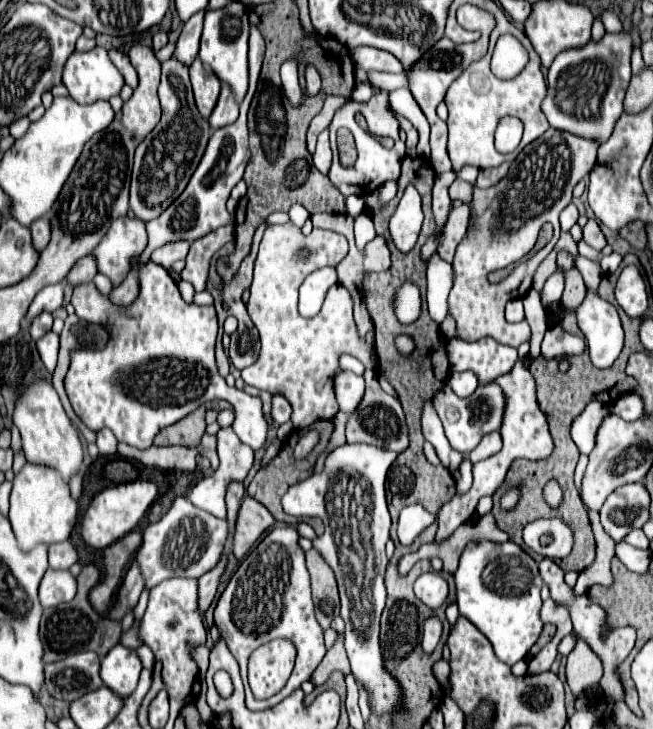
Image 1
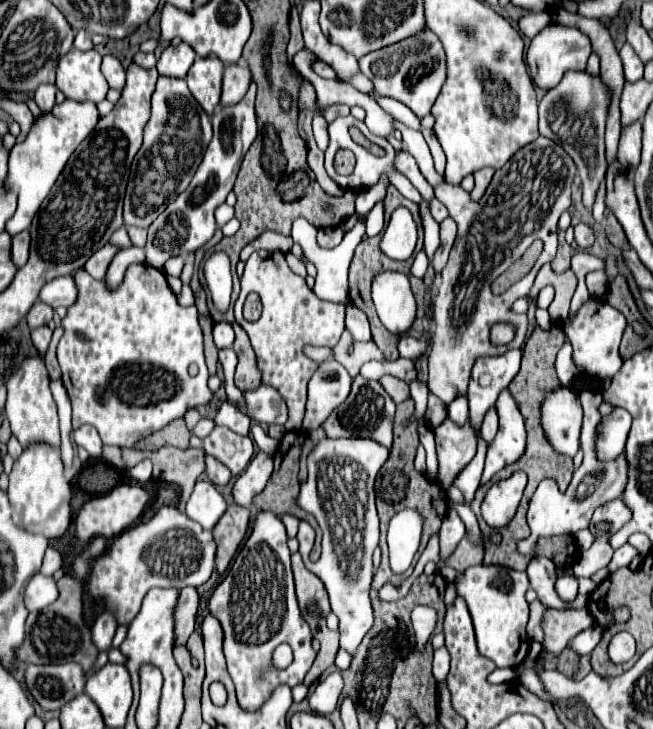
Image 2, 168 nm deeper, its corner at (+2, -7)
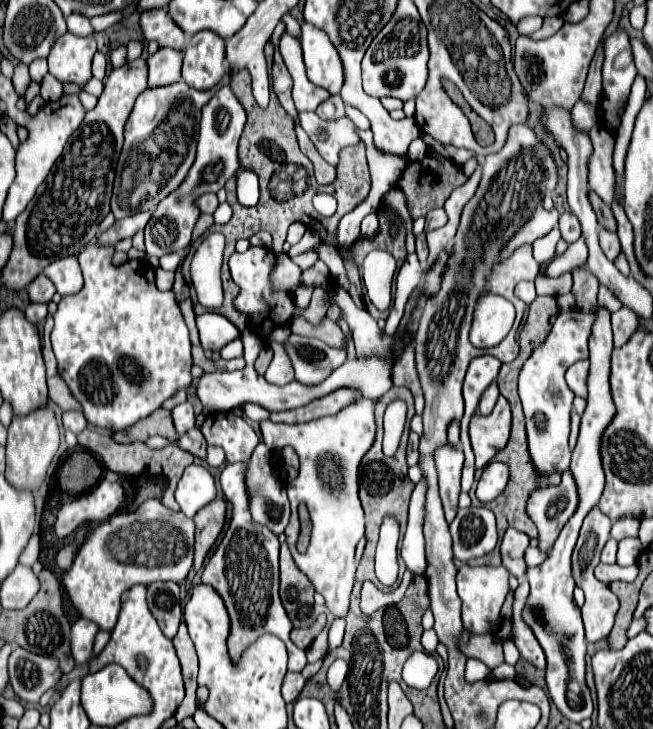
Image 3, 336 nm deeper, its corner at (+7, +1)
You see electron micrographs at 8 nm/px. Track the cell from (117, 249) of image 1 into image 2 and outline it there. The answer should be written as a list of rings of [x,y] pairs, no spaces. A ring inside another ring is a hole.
[[[122,226],[122,228],[118,228],[118,230],[112,234],[112,238],[110,238],[110,244],[118,246],[120,250],[124,250],[124,248],[130,248],[130,246],[132,246],[132,242],[130,242],[130,238],[128,238],[128,232],[126,232],[126,228],[124,228],[124,226]]]

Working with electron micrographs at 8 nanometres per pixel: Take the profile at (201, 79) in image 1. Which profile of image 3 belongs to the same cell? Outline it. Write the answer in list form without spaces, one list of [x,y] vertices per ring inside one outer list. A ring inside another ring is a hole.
[[[197,32],[189,38],[183,58],[183,80],[197,88],[213,88],[225,74],[225,40],[217,32]]]

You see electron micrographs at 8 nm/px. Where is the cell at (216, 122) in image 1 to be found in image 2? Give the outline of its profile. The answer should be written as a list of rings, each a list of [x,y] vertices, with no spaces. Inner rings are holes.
[[[242,66],[224,68],[224,82],[222,82],[222,100],[220,106],[234,106],[238,104],[250,84],[250,70]]]

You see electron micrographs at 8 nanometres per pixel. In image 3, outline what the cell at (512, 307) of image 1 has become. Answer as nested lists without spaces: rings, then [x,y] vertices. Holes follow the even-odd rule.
[[[519,282],[519,284],[515,286],[515,296],[517,296],[517,298],[521,298],[523,302],[531,304],[531,302],[533,302],[533,298],[537,297],[533,282]]]

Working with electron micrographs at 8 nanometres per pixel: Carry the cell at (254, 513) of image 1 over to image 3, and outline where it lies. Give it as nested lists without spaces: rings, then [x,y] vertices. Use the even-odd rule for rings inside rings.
[[[215,498],[205,508],[201,508],[195,516],[195,552],[193,552],[193,570],[201,570],[205,556],[209,554],[211,546],[221,534],[221,528],[225,524],[225,500]]]

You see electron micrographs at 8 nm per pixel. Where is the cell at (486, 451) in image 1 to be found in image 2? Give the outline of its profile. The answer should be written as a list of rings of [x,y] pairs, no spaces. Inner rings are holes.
[[[490,408],[484,416],[484,422],[482,422],[482,428],[480,428],[480,434],[484,438],[486,444],[490,444],[494,440],[498,432],[498,416],[496,416],[496,408]]]

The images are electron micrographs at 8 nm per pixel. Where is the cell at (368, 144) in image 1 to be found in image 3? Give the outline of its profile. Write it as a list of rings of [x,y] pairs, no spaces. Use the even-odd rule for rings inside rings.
[[[297,112],[301,128],[309,134],[313,144],[317,146],[319,154],[329,162],[337,164],[337,154],[345,146],[353,146],[359,142],[359,136],[355,134],[355,126],[349,118],[325,122],[315,112]]]

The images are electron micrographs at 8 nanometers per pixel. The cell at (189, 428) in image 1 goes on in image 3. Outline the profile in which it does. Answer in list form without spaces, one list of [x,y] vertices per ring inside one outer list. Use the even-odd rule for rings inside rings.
[[[159,408],[153,414],[149,414],[147,418],[135,422],[133,426],[129,426],[125,430],[125,436],[131,442],[137,442],[137,440],[139,442],[145,442],[149,436],[155,436],[155,434],[157,436],[163,436],[163,438],[167,438],[171,442],[177,440],[177,432],[173,428],[173,420],[169,416],[169,410]]]

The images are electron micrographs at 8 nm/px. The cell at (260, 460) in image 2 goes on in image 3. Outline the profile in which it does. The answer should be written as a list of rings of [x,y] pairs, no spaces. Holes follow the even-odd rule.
[[[227,464],[221,472],[219,484],[225,494],[225,500],[231,504],[231,520],[229,526],[221,538],[221,542],[215,546],[215,550],[209,554],[201,582],[211,584],[221,598],[225,600],[225,606],[231,616],[231,636],[229,636],[229,654],[233,660],[241,656],[241,652],[257,640],[257,636],[269,632],[281,638],[289,652],[289,672],[301,672],[307,664],[305,650],[297,648],[291,638],[291,624],[285,616],[285,608],[281,608],[279,600],[279,540],[269,532],[269,528],[261,528],[259,524],[253,524],[253,518],[249,516],[247,508],[247,492],[245,492],[245,464]]]

